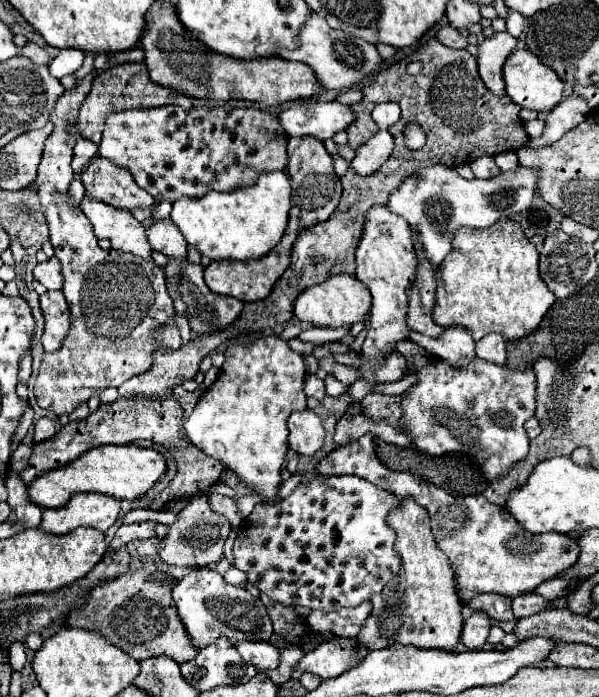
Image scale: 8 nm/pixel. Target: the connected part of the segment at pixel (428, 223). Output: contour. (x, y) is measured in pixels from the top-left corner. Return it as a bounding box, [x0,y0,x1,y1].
[390,164,536,274]

